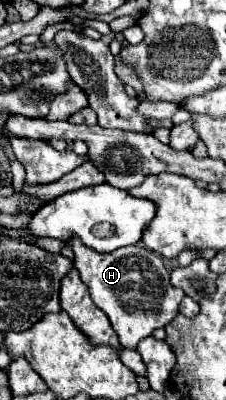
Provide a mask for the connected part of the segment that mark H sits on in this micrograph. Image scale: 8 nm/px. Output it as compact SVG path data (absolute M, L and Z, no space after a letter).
M72 239L70 247L76 255L74 267L88 285L92 301L108 315L126 349L134 349L144 337L150 337L152 331L166 327L176 317L184 293L170 285L170 273L154 251L142 245L128 245L112 253L98 253L78 243L78 239Z

